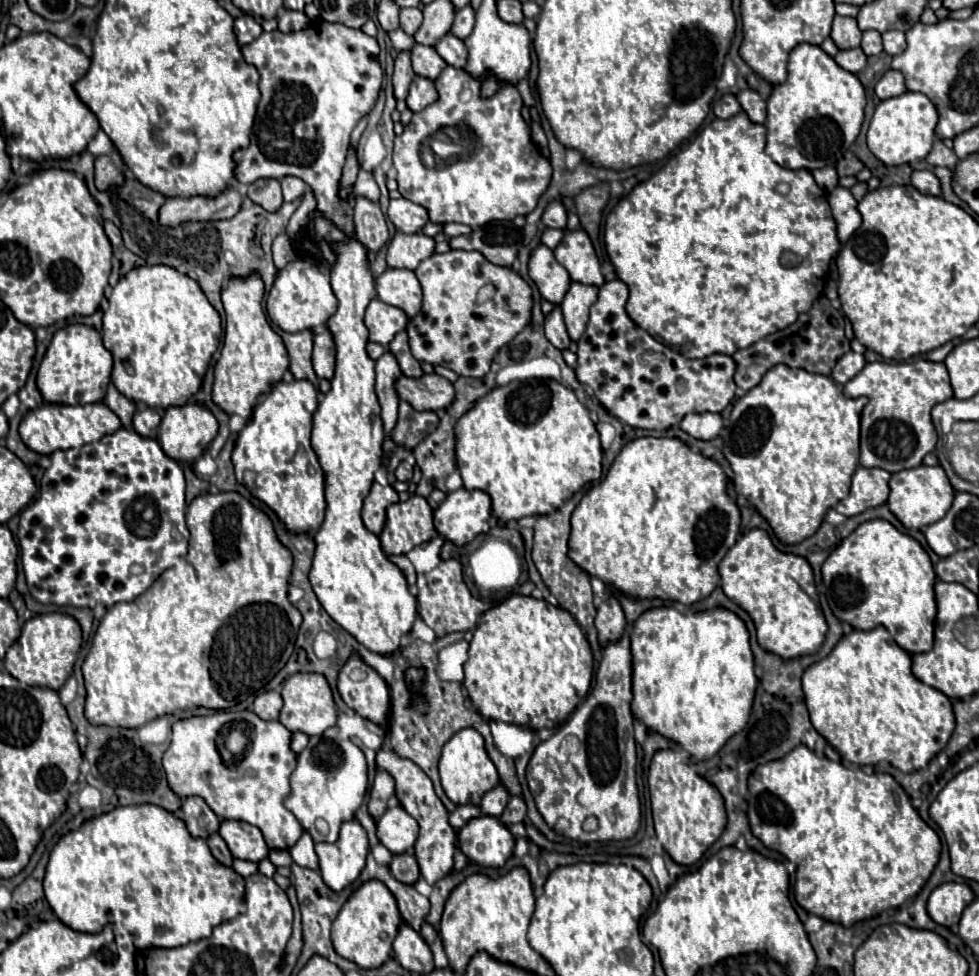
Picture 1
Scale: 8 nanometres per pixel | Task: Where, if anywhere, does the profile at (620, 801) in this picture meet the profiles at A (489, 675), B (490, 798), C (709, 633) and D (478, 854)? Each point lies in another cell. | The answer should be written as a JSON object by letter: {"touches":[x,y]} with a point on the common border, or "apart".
{"A":{"touches":[586,697]},"B":"apart","C":{"touches":[632,674]},"D":"apart"}

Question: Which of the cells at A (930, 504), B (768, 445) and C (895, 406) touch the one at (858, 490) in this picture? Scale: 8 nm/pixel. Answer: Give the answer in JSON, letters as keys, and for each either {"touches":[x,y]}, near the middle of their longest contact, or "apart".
{"A":{"touches":[889,488]},"B":{"touches":[849,487]},"C":{"touches":[875,467]}}

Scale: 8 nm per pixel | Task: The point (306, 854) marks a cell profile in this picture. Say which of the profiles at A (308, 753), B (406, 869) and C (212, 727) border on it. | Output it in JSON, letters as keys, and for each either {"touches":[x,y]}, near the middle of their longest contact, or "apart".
{"A":{"touches":[310,834]},"B":"apart","C":{"touches":[296,841]}}

